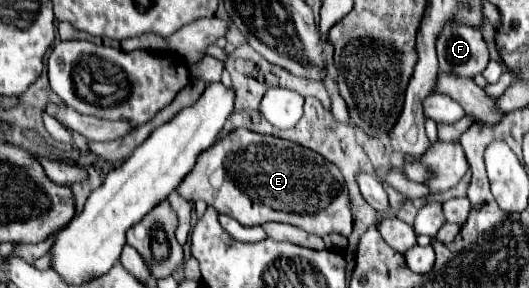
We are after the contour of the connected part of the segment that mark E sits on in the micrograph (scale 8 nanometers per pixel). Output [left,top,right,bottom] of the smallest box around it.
[177,129,353,237]

